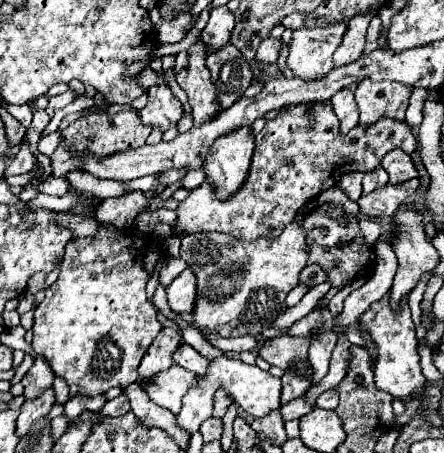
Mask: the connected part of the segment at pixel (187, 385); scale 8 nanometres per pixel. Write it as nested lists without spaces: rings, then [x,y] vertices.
[[[173,363],[169,371],[157,375],[157,379],[153,379],[153,383],[145,385],[143,389],[149,393],[149,399],[153,403],[177,415],[177,411],[181,409],[181,401],[191,387],[197,387],[197,375]]]

